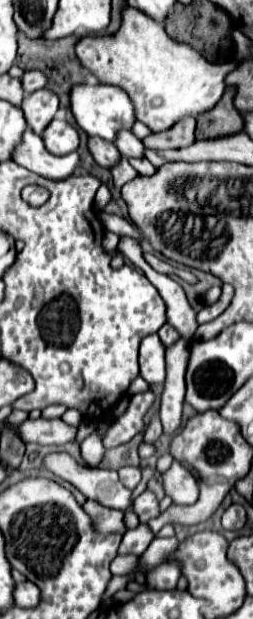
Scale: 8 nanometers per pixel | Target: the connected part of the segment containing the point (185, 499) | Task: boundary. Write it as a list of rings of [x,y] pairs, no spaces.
[[[173,462],[171,468],[163,474],[165,494],[173,498],[179,506],[189,506],[197,502],[199,496],[199,482],[187,472],[179,462]]]

